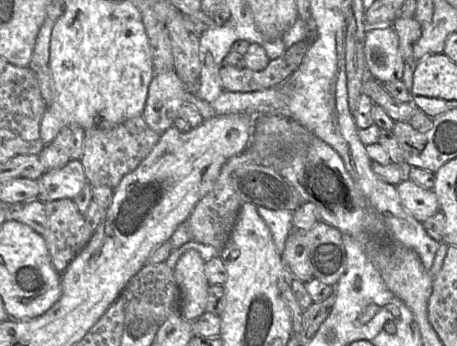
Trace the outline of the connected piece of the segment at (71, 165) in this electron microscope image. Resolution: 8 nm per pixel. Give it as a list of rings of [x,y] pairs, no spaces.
[[[69,160],[61,168],[46,170],[38,182],[37,199],[44,203],[62,198],[73,199],[85,184],[89,184],[79,160]]]

